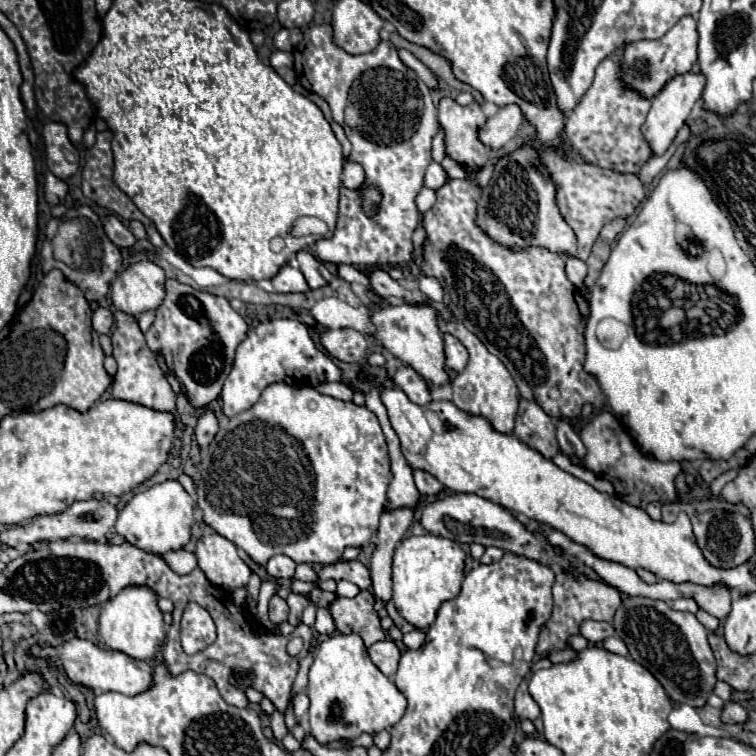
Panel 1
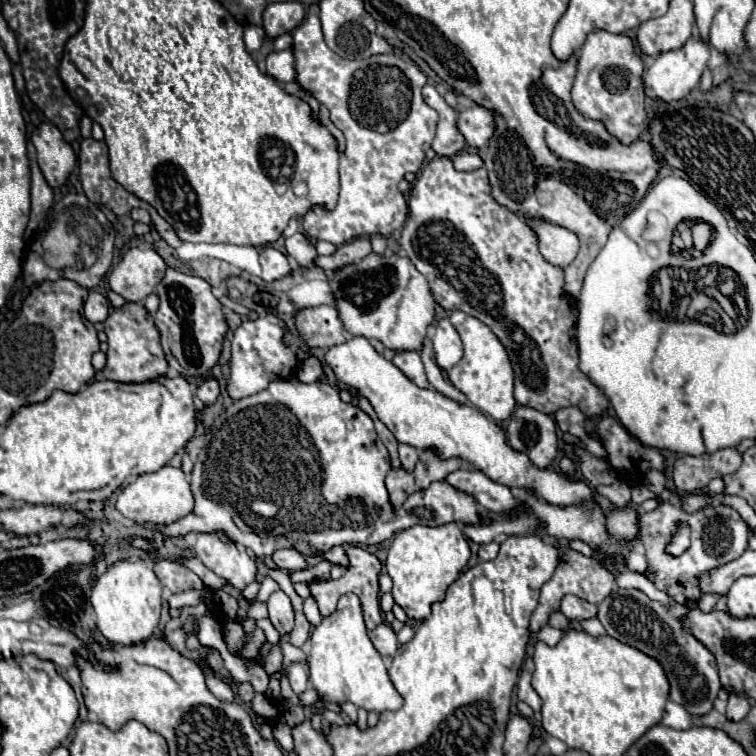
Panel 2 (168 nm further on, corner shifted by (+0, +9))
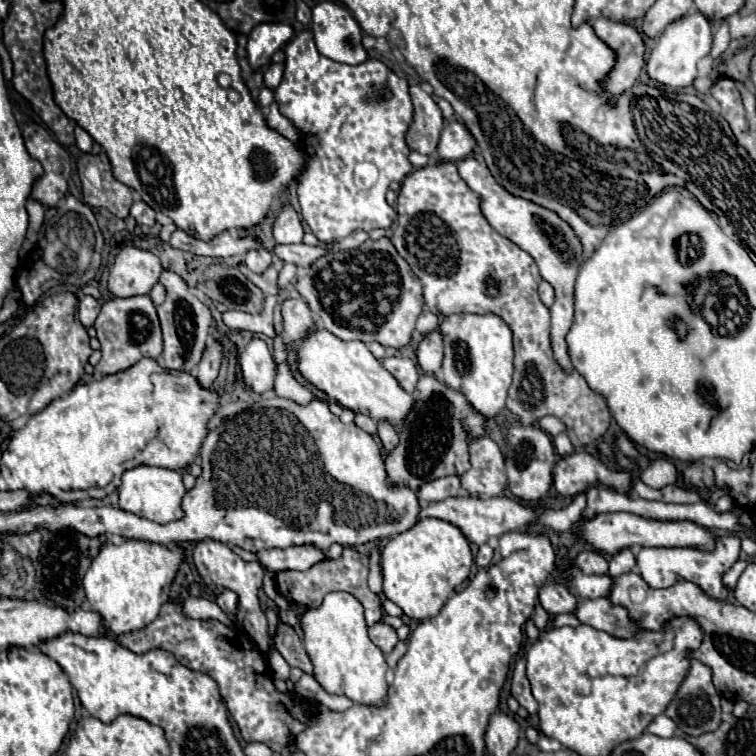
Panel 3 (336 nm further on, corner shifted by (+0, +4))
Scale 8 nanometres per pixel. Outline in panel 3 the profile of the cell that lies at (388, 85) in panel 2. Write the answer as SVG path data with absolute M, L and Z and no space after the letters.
M310 30L294 36L286 44L284 52L284 80L274 90L274 100L280 108L280 114L284 114L298 128L298 132L304 134L298 146L306 154L306 166L294 182L298 202L302 206L302 216L308 222L312 234L324 244L340 240L356 228L362 228L366 232L374 228L390 228L396 212L386 202L386 190L390 182L402 182L404 176L412 172L412 164L408 164L410 148L404 140L404 132L412 122L408 82L404 78L398 78L380 60L366 60L362 64L350 66L318 54Z

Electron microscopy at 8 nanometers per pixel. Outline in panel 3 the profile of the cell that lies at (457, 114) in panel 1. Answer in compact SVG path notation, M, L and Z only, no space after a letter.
M410 86L408 92L414 104L414 116L412 116L410 130L414 134L420 132L420 140L406 136L406 144L410 150L430 156L432 152L436 152L436 140L440 138L440 132L444 126L442 112L438 104L432 100L432 96L426 94L420 86Z

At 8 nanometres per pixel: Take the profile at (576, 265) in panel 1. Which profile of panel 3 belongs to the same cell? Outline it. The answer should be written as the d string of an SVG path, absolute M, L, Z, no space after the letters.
M468 156L468 158L460 160L456 168L458 168L458 174L462 176L462 180L468 184L468 188L480 196L480 210L482 210L482 216L488 220L488 224L496 232L500 232L502 236L506 236L508 240L518 244L524 252L528 252L536 260L542 278L548 280L554 286L555 301L550 308L550 314L552 314L550 344L552 344L556 364L564 372L572 372L572 364L568 360L568 350L566 350L564 336L568 334L568 328L572 326L572 318L574 318L572 288L574 288L578 264L582 262L580 238L574 234L574 230L556 212L504 190L494 180L494 176L486 168L486 164L478 162L474 156Z

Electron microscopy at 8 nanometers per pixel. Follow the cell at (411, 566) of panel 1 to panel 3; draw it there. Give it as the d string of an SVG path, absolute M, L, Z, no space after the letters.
M422 518L406 532L388 540L382 548L380 566L386 598L398 604L408 618L424 620L436 616L448 596L468 578L472 568L472 552L458 526L446 520Z

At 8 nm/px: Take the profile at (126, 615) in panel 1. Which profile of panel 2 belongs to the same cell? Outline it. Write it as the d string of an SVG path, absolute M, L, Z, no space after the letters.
M144 561L114 563L92 589L92 605L96 611L96 625L100 633L114 645L140 645L152 637L160 623L162 585L154 571Z

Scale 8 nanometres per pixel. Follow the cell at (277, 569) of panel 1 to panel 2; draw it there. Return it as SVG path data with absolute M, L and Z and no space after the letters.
M278 549L274 555L272 555L272 561L276 563L278 569L284 569L284 571L298 571L298 569L306 569L306 559L302 553L298 553L296 549Z

